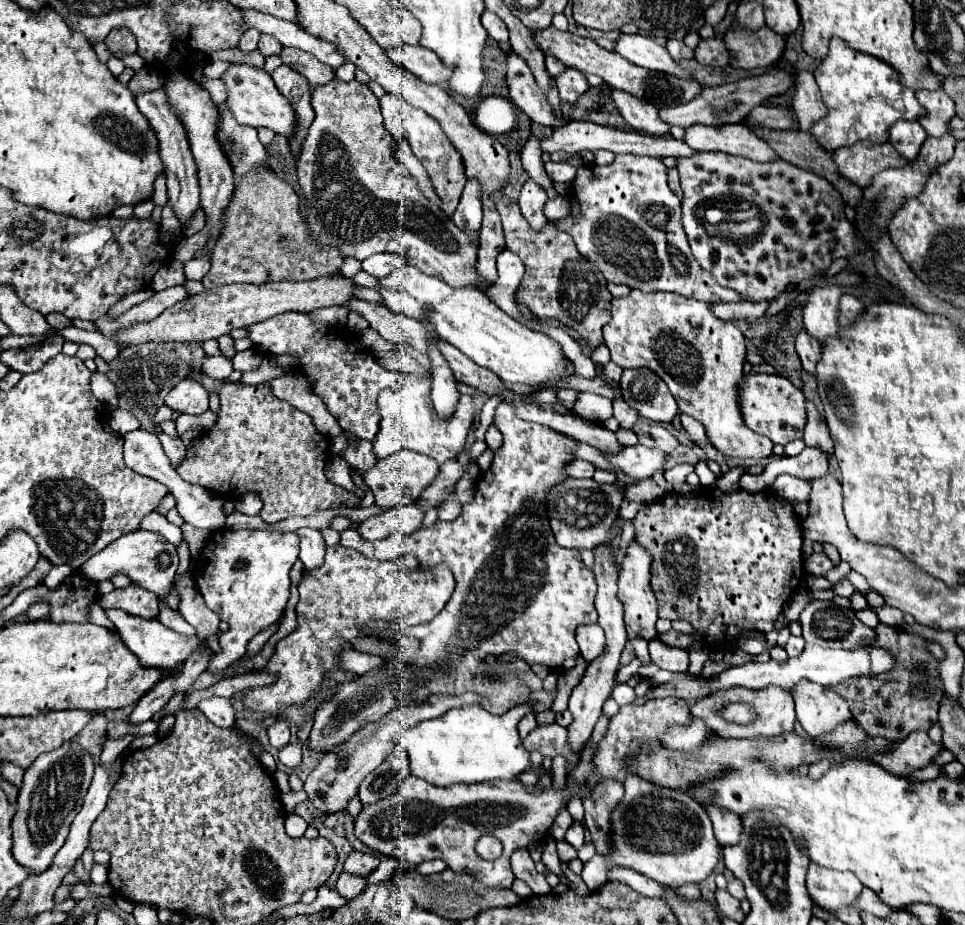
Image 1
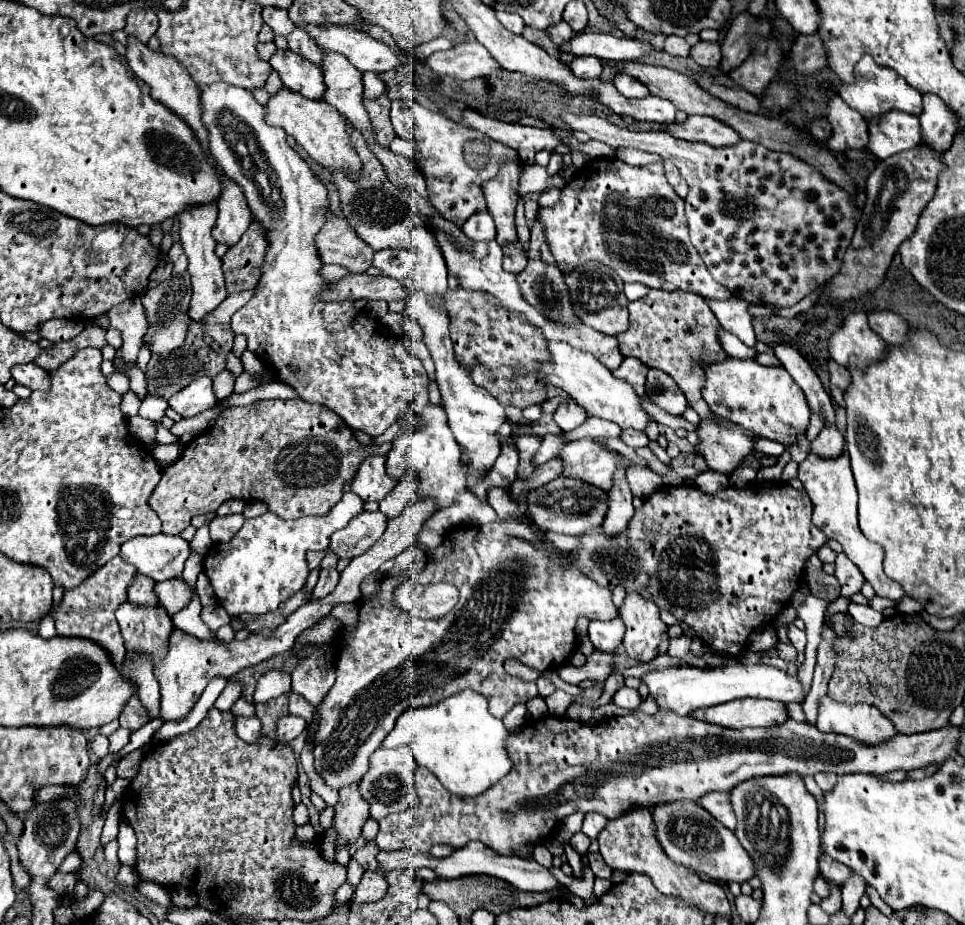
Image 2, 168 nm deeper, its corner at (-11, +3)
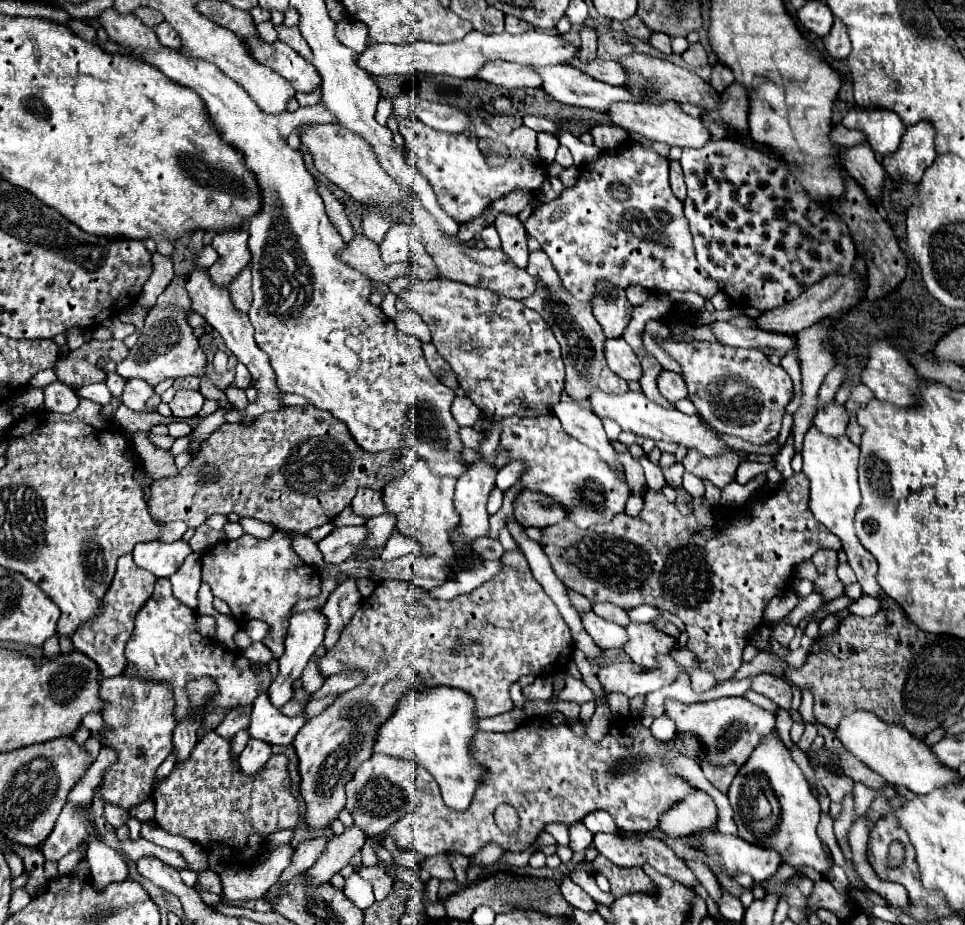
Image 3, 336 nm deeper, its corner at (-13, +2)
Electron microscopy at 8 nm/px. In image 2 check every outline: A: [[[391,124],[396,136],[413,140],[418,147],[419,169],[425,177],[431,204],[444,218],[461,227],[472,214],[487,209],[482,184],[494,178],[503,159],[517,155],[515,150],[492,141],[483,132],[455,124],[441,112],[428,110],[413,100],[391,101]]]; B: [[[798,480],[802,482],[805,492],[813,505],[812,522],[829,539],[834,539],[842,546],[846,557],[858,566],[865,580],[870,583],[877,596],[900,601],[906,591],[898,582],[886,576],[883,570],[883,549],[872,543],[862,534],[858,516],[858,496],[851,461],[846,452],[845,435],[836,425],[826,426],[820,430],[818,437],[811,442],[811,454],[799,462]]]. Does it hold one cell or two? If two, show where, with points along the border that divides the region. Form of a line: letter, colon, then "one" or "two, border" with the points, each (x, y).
A: one
B: two, border (845, 452), (832, 458), (822, 458), (811, 454)

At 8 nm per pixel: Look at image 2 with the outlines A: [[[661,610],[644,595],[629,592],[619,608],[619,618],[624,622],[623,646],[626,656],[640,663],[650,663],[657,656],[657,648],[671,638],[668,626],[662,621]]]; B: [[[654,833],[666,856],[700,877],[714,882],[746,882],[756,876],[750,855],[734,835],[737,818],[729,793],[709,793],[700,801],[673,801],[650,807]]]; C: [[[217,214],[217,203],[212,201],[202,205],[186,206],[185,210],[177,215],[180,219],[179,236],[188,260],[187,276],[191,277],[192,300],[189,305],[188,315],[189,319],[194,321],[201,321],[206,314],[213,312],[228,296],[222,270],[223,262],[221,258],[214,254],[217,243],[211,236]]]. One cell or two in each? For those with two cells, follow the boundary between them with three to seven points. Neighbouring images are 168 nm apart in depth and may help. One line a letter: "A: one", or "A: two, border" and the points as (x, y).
A: one
B: two, border (698, 802), (716, 818), (733, 832)
C: one

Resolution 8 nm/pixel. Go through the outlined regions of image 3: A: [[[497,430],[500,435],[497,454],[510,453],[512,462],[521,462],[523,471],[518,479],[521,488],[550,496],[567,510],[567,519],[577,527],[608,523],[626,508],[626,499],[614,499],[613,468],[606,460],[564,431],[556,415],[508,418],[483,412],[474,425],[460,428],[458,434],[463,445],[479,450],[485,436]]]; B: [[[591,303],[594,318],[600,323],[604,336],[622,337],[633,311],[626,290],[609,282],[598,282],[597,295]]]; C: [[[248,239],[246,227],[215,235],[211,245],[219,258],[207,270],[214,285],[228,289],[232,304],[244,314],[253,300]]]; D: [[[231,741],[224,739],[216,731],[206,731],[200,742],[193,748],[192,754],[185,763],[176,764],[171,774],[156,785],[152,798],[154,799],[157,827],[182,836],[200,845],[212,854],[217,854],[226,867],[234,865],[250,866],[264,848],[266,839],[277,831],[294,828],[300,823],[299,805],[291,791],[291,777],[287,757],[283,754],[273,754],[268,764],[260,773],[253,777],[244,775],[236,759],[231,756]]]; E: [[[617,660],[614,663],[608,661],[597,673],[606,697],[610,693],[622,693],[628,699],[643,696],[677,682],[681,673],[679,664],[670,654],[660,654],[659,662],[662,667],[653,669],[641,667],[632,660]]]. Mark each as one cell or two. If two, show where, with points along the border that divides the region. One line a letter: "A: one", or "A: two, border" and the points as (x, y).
A: one
B: one
C: two, border (249, 265), (239, 273), (228, 289)
D: one
E: one

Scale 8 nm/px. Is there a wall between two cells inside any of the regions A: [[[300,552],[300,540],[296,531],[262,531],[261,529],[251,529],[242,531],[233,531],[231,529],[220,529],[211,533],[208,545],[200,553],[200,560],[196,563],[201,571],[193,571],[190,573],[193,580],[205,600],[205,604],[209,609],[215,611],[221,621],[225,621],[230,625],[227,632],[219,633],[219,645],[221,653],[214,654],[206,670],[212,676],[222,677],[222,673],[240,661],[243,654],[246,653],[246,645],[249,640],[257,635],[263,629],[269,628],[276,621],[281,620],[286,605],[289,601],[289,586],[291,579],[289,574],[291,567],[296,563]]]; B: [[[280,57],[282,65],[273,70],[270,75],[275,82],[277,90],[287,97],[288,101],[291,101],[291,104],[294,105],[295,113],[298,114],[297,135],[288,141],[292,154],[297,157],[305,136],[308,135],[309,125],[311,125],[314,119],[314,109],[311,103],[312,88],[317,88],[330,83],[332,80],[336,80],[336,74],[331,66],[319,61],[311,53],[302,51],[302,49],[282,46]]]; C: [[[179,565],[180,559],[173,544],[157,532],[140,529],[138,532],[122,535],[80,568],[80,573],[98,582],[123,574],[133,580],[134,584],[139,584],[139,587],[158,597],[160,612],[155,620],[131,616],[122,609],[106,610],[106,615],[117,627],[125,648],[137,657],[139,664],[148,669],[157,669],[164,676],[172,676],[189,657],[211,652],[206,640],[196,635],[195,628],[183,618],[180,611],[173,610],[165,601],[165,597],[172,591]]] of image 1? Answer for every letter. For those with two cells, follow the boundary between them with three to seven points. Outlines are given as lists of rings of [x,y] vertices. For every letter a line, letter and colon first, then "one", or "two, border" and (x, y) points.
A: one
B: two, border (282, 64), (291, 66), (299, 72), (311, 88)
C: two, border (156, 619), (177, 632), (195, 634)

